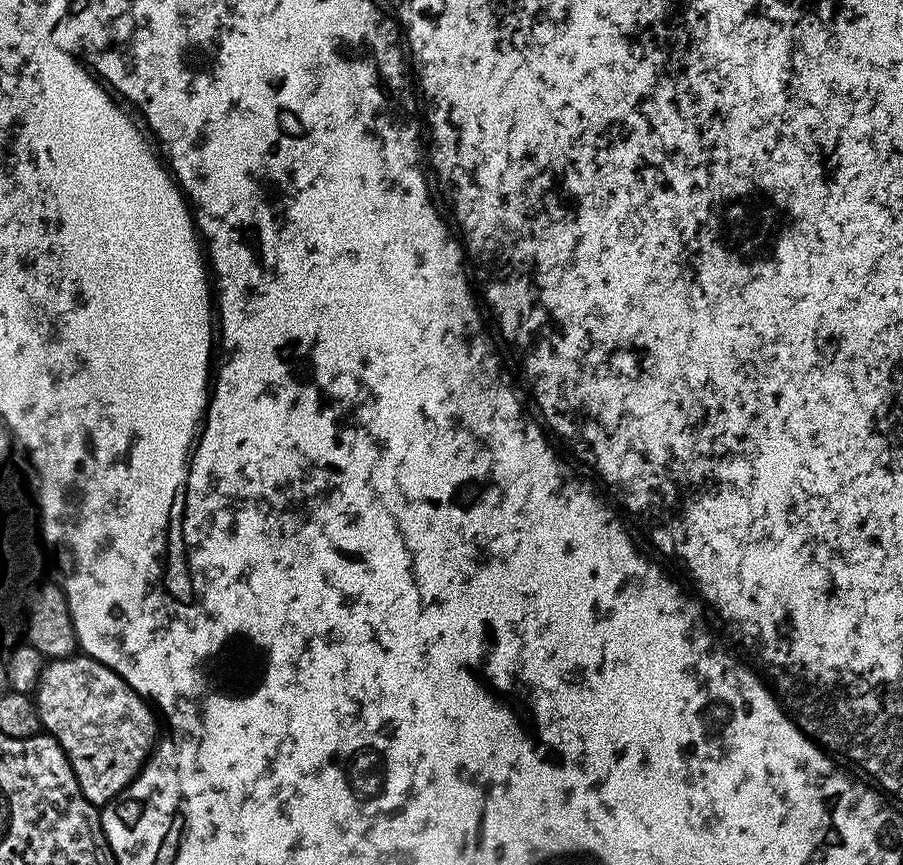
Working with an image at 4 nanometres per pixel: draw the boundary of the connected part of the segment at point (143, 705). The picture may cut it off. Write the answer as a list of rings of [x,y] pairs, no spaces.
[[[73,654],[61,660],[48,660],[40,675],[34,699],[43,731],[60,743],[78,778],[82,794],[94,805],[106,805],[124,791],[152,755],[158,736],[158,720],[153,709],[117,672],[91,656]]]

